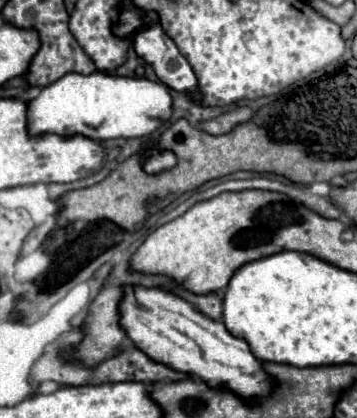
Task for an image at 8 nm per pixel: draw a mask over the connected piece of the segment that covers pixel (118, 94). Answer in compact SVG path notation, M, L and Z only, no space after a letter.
M67 73L43 87L39 97L29 101L31 135L87 135L95 141L117 137L145 137L165 125L173 113L173 99L163 83L149 79L117 77L109 73Z

